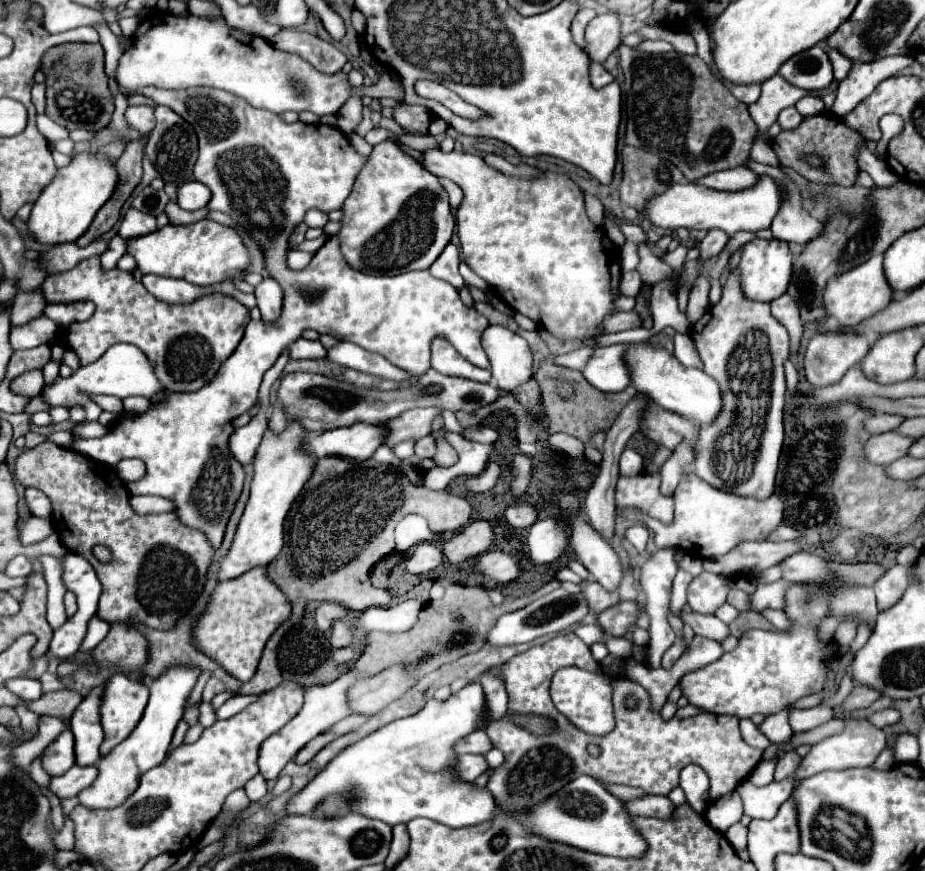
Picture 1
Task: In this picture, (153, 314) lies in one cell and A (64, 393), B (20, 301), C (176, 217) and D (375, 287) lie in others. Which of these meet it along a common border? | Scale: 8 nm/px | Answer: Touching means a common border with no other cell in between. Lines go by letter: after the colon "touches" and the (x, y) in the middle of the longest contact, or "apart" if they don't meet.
A: touches (135, 347)
B: touches (43, 294)
C: apart
D: touches (218, 367)

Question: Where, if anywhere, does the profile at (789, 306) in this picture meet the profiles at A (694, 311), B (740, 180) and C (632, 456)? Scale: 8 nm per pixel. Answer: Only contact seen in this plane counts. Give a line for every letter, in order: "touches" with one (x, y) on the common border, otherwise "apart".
A: apart
B: apart
C: apart

